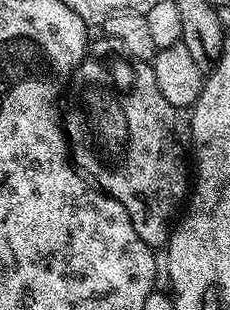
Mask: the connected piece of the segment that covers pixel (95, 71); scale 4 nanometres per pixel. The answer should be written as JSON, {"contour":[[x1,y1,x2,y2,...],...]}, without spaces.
{"contour":[[119,56,116,62,91,61,83,61,73,75,73,82,79,85,79,98,87,105,87,122,68,125,65,130,73,147,74,165,102,193,117,200,129,212,133,229,147,246,156,252,162,251,171,241,173,223,189,194,189,158,183,155,183,146,175,135,176,107,161,96,151,62,136,62,126,56]]}

